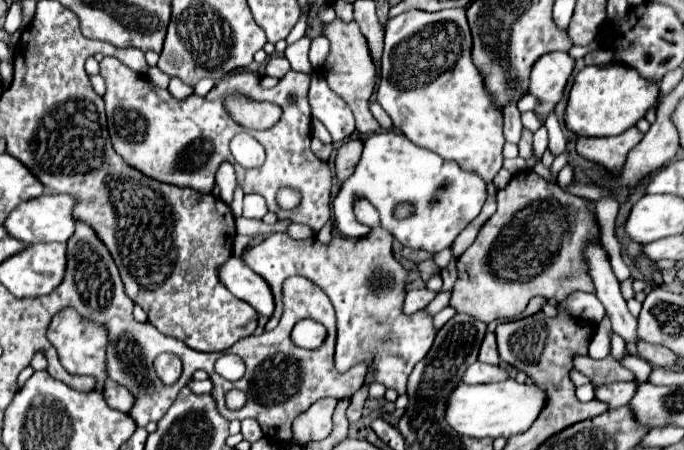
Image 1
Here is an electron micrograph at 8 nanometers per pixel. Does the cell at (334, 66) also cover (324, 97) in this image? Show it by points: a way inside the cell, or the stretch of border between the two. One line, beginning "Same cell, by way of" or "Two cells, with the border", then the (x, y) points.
Two cells, with the border (315, 72), (323, 76), (324, 80), (328, 82), (328, 86), (349, 104), (355, 116), (356, 129)

